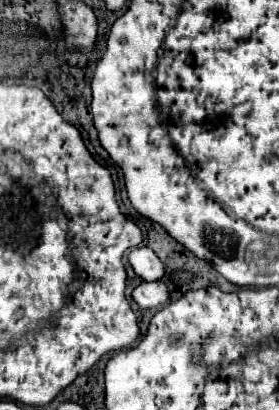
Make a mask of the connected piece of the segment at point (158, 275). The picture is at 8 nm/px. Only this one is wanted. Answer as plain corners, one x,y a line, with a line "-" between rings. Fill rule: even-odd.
141,246
141,248
135,248
131,254
129,254
129,262
135,270
137,276
141,276
143,280
151,282
151,280
161,280
163,274
165,274
165,266
163,262
157,258
157,254
147,248
147,246

